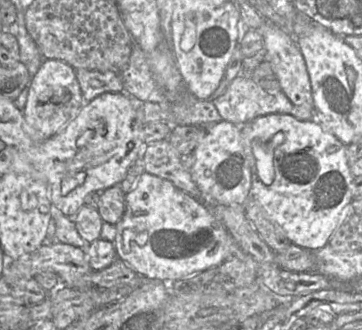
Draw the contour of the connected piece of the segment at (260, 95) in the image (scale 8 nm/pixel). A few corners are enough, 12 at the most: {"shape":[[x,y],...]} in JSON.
{"shape":[[250,76],[234,78],[212,102],[222,120],[242,126],[268,114],[300,120],[314,111],[282,91],[268,94]]}

